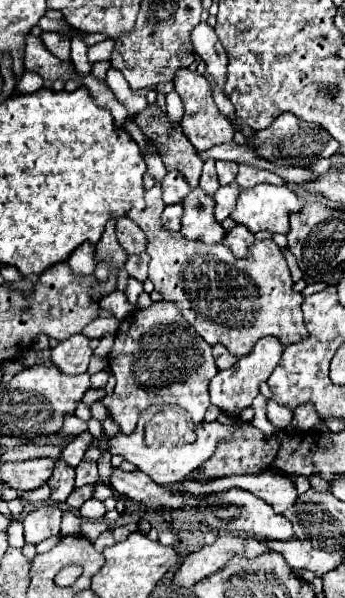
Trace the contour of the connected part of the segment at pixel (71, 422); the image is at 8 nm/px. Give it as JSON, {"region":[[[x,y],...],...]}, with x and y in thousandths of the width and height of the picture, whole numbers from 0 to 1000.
{"region":[[[197,692],[197,696],[186,699],[186,712],[180,712],[180,719],[174,719],[168,726],[191,732],[191,726],[197,726],[197,729],[226,729],[226,726],[243,722],[243,719],[255,719],[249,706],[232,702],[232,699],[220,699],[214,692]]]}

